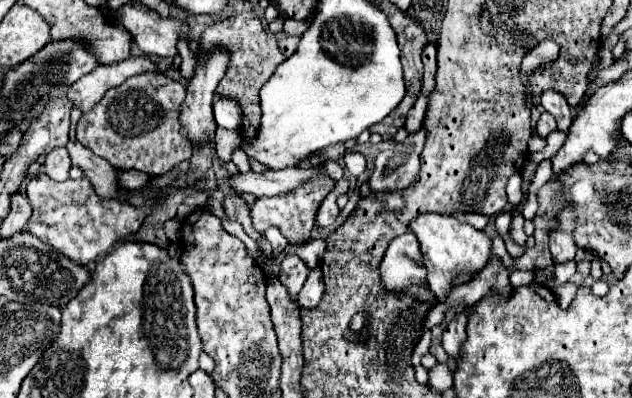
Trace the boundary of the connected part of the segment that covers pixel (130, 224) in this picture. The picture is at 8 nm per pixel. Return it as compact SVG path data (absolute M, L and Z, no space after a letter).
M47 174L31 178L25 192L33 206L33 214L25 230L33 232L37 238L45 240L49 246L57 248L77 264L89 264L101 260L117 240L137 232L145 216L153 212L161 196L161 192L157 192L155 196L149 198L149 204L145 208L133 208L127 202L119 202L117 198L97 196L87 178L81 180L69 178L65 182L55 182Z

